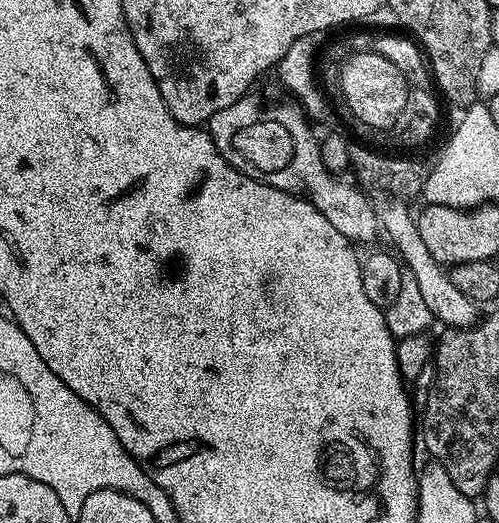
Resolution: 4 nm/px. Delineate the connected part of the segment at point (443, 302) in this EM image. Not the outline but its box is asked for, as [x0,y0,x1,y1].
[379,200,479,328]

